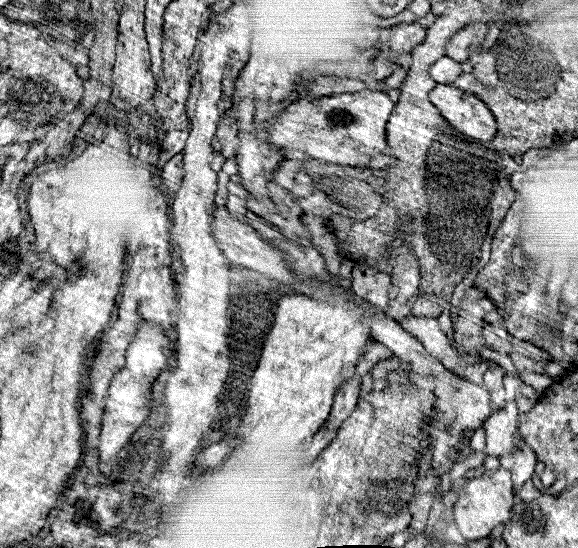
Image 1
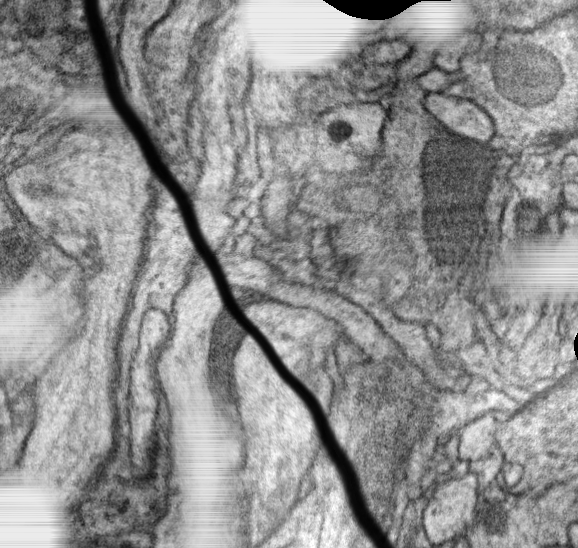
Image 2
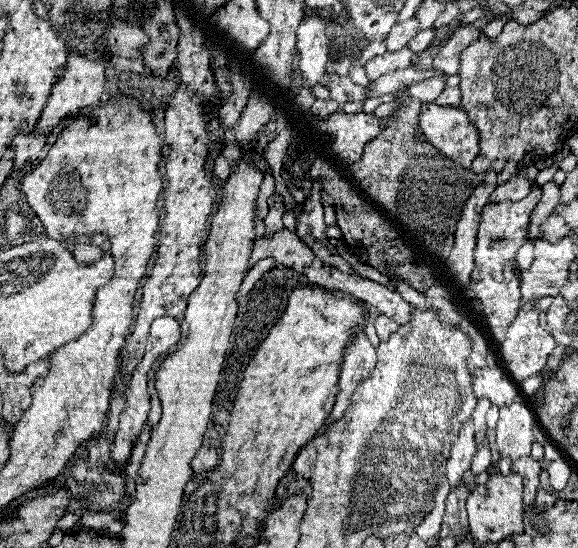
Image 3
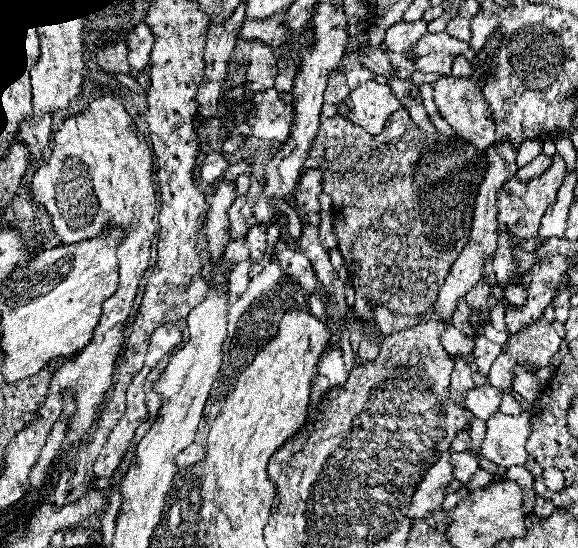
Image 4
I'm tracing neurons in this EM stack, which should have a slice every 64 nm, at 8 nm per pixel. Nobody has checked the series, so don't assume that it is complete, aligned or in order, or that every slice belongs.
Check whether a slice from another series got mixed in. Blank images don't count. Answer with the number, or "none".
none

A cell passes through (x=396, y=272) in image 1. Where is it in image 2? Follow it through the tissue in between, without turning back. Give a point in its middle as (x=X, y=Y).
(x=400, y=277)

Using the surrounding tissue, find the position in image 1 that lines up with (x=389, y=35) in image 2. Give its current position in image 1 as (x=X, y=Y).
(x=405, y=20)

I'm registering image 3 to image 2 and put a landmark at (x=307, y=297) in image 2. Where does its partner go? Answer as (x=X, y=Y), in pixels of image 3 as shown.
(x=339, y=279)

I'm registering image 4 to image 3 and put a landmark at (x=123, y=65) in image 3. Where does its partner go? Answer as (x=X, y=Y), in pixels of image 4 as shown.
(x=101, y=73)

